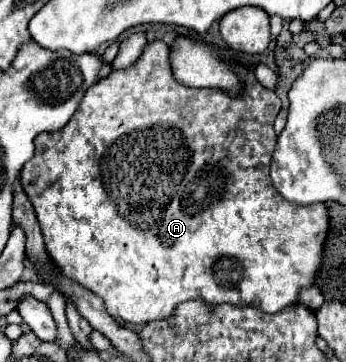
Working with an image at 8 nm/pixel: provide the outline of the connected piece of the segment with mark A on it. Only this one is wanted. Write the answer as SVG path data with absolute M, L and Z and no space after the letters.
M164 41L148 43L140 59L122 71L110 73L110 77L100 79L94 83L86 95L82 97L76 113L70 117L70 121L52 133L40 133L36 143L34 157L26 163L24 169L24 193L34 205L36 219L40 223L46 251L50 253L50 259L58 265L58 269L68 277L70 281L78 281L84 289L98 295L108 313L112 317L120 317L126 323L132 325L146 325L152 321L162 321L172 317L174 309L180 303L202 299L206 305L224 305L230 303L234 307L256 307L266 313L278 313L290 305L296 305L300 301L300 291L316 285L316 273L322 263L322 251L326 233L330 229L330 215L326 205L290 205L290 201L284 201L278 191L272 187L268 169L270 169L270 157L276 145L276 133L274 133L274 119L280 111L280 99L272 89L266 89L258 83L252 71L244 69L242 65L234 65L234 75L240 79L240 93L238 97L228 95L222 89L194 89L186 87L176 81L170 65L170 47Z

